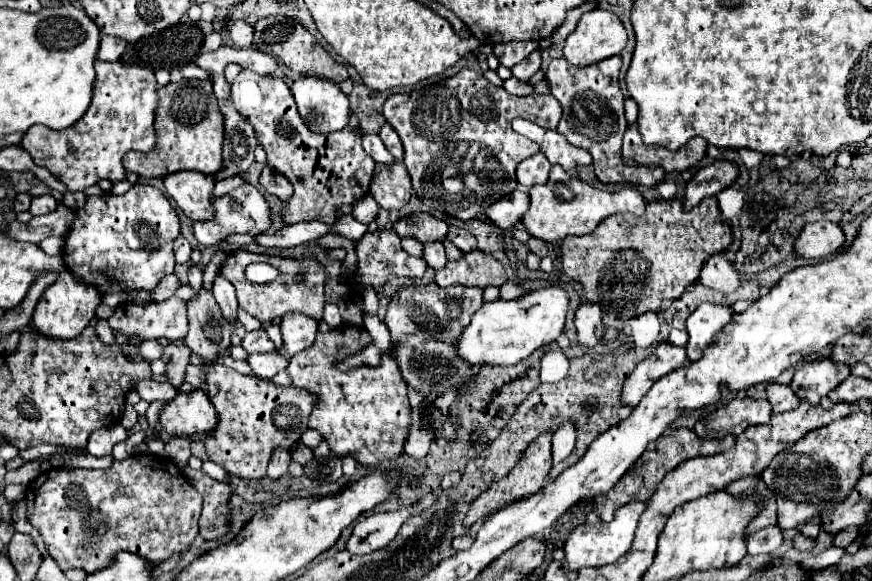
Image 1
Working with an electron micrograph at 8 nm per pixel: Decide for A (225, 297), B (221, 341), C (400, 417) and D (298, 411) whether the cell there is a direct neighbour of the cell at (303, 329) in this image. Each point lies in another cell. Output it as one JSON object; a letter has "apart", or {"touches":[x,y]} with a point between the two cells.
{"A":"apart","B":"apart","C":{"touches":[308,348]},"D":"apart"}

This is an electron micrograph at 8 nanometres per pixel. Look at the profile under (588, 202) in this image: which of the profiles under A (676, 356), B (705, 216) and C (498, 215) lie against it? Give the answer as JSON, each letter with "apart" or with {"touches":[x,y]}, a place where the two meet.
{"A":"apart","B":{"touches":[602,220]},"C":{"touches":[529,205]}}

